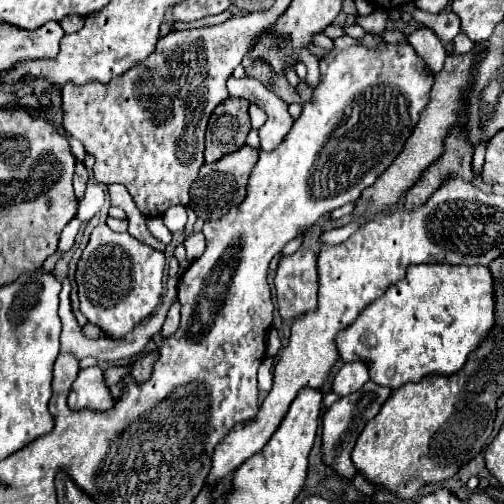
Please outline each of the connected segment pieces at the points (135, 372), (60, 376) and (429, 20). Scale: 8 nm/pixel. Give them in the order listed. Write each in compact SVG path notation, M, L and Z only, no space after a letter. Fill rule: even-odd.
M156 349L147 353L146 356L142 356L142 358L138 358L138 360L134 362L134 366L132 366L132 378L134 378L138 384L148 382L148 378L152 376L152 368L154 368L154 364L156 364L158 358L159 355Z
M60 354L54 366L54 380L52 380L52 392L56 394L70 394L72 380L78 376L78 362L72 360L72 356Z
M414 1L401 6L399 9L402 13L411 14L413 20L418 23L426 24L428 28L432 28L436 32L436 36L440 36L442 40L454 40L454 36L460 32L460 18L452 10L431 14L417 8Z

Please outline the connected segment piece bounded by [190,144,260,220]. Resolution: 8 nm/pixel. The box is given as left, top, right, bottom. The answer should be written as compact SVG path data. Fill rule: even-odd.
M244 144L240 150L220 158L218 162L204 164L200 168L200 174L192 182L192 188L190 188L190 206L196 210L196 214L202 220L218 220L220 216L230 212L230 208L238 206L244 200L248 178L250 178L252 168L258 162L258 154L260 154L258 148L252 148L252 146Z

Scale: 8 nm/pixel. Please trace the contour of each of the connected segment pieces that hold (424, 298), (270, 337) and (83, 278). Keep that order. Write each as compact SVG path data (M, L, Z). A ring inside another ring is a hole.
M418 264L416 268L408 268L406 272L406 278L400 280L400 284L394 284L392 288L388 288L388 292L368 304L368 308L364 312L360 312L360 316L356 318L356 322L352 326L348 326L344 330L344 334L338 338L338 352L340 352L340 358L344 362L352 362L352 360L362 360L368 368L370 368L370 378L372 382L380 384L380 386L388 386L388 388L400 388L404 386L406 382L420 382L422 378L426 376L450 376L450 374L456 374L458 370L462 370L468 354L472 354L476 348L480 348L480 344L484 344L484 340L488 338L490 330L494 328L496 324L496 298L494 298L494 278L492 278L492 272L486 268L486 266L454 266L454 264Z
M271 328L267 334L266 355L275 357L281 349L281 341L275 328Z
M106 224L96 226L76 268L80 312L90 324L100 326L108 338L126 336L158 308L164 266L164 254L152 246L138 242L128 232L114 232Z

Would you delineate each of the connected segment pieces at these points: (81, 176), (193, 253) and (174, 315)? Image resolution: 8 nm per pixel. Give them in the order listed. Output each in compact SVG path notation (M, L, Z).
M83 163L76 164L75 174L73 177L73 188L77 199L80 201L84 198L86 182L88 182L89 174Z
M202 232L190 234L190 236L184 240L184 246L186 246L188 262L200 258L200 252L204 252L204 234L202 234Z
M174 300L174 304L172 304L170 310L168 310L166 322L164 322L164 326L162 326L162 338L168 338L168 336L172 336L172 334L178 330L178 326L180 326L180 308L180 302Z

